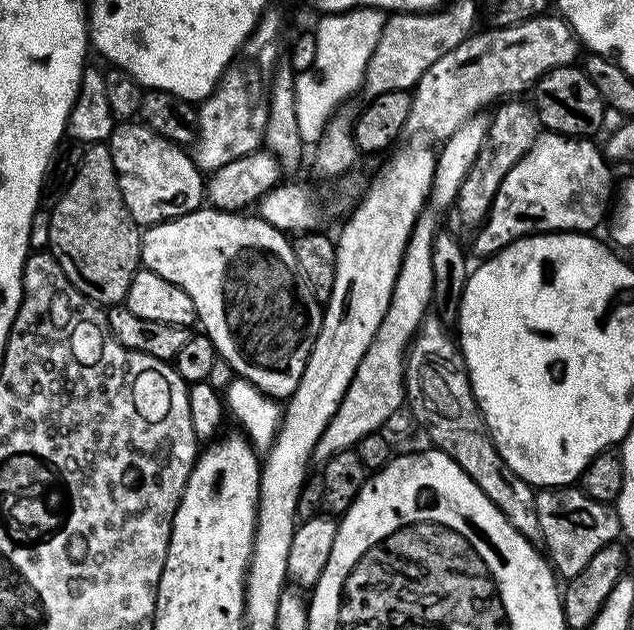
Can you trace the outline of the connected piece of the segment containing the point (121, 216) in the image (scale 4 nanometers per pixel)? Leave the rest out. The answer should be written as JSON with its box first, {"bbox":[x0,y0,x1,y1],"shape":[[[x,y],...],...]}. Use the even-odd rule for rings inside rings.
{"bbox":[48,153,141,306],"shape":[[[85,153],[76,170],[78,170],[76,176],[70,184],[67,183],[66,192],[55,204],[50,214],[48,250],[60,264],[65,278],[91,303],[98,306],[121,305],[140,268],[138,264],[140,262],[139,233],[141,231],[124,204],[110,153]]]}

